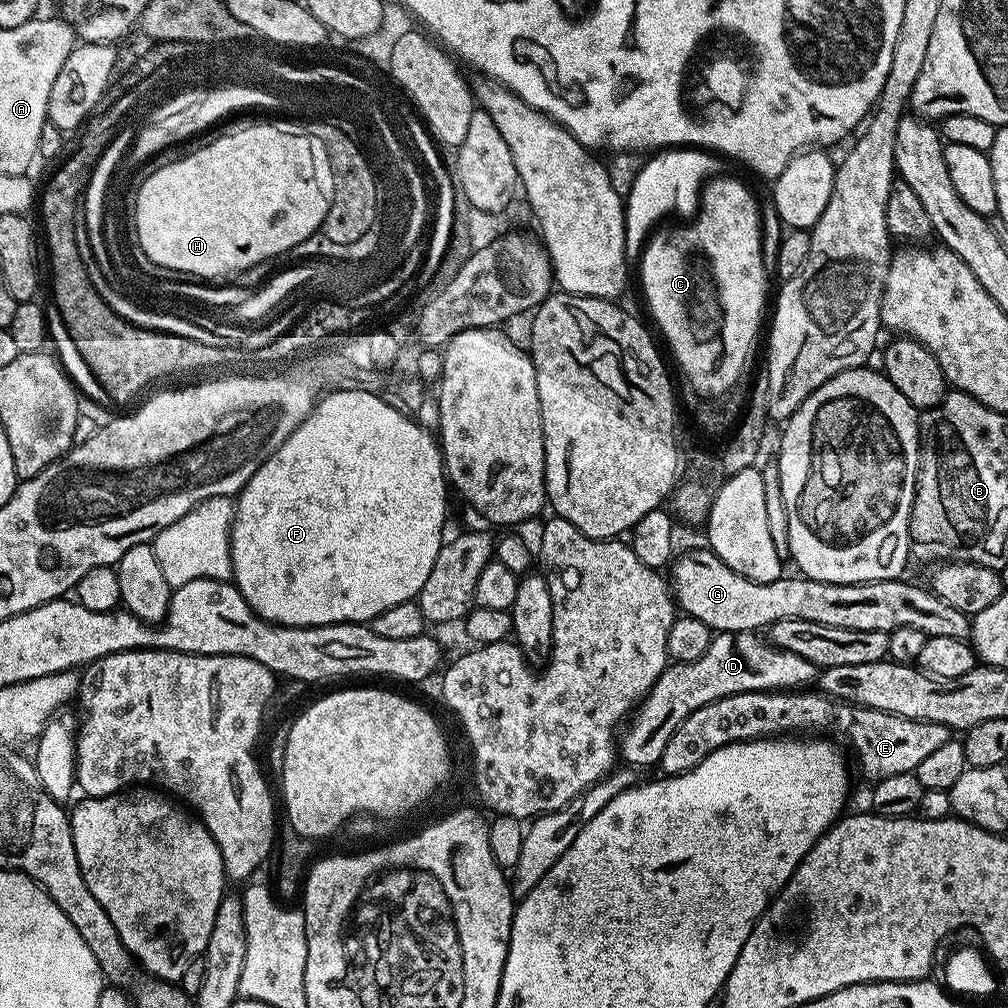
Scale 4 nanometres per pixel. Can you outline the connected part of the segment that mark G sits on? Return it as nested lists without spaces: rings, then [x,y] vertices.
[[[710,550],[677,555],[671,572],[670,588],[679,611],[706,622],[713,633],[759,633],[779,620],[801,620],[846,630],[890,633],[898,626],[914,626],[928,636],[959,640],[968,640],[970,636],[969,613],[954,610],[954,606],[942,602],[942,598],[935,596],[927,587],[907,584],[904,578],[865,584],[831,584],[795,574],[763,584],[730,570],[730,566],[726,566]]]

